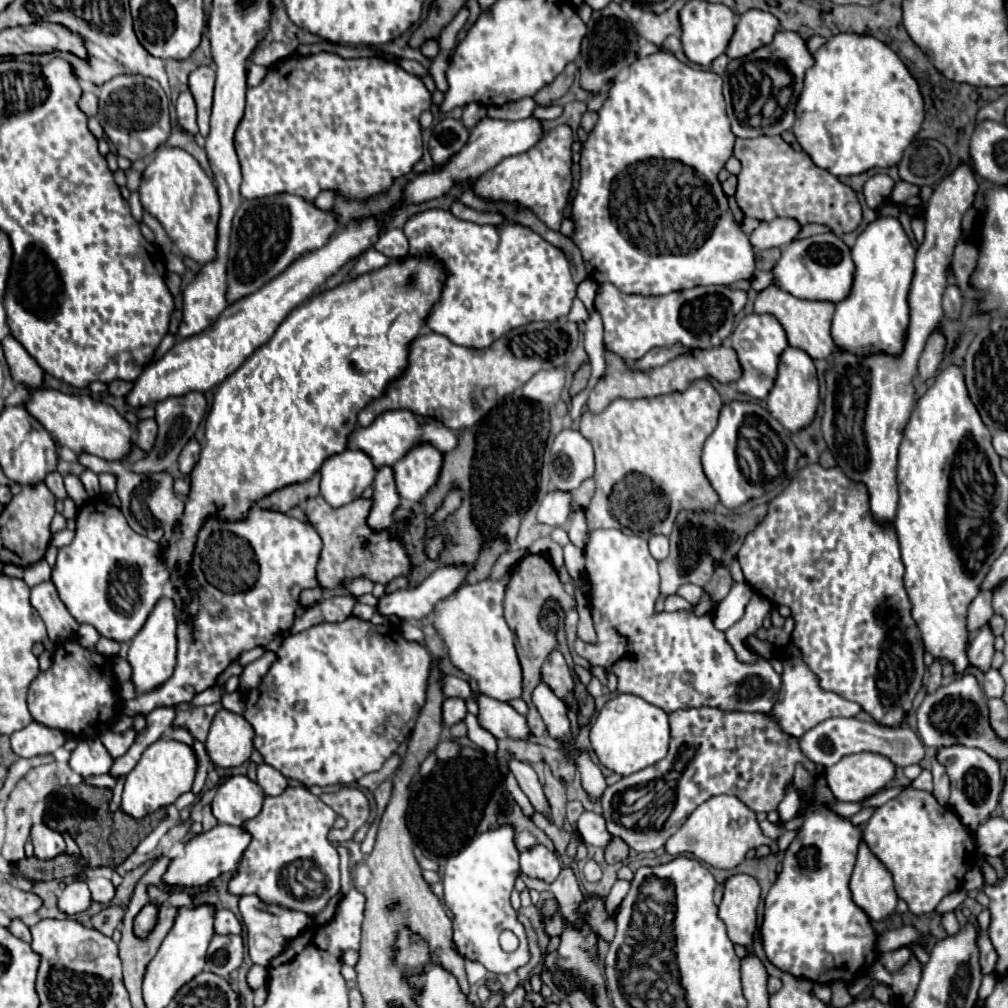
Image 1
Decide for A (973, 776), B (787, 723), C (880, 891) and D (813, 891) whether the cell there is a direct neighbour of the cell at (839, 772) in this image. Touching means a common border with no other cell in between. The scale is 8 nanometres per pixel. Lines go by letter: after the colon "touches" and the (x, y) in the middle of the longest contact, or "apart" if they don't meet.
A: apart
B: apart
C: apart
D: touches (829, 786)

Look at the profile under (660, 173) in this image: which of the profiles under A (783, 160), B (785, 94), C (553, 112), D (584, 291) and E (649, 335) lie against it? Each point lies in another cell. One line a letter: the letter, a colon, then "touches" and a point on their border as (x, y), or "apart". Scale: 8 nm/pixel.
A: touches (733, 146)
B: touches (725, 109)
C: apart
D: touches (594, 281)
E: touches (663, 294)

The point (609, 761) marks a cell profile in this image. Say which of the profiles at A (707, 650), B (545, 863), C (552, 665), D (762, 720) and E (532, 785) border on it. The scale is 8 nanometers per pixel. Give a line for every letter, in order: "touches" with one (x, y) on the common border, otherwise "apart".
A: touches (645, 700)
B: apart
C: apart
D: touches (661, 758)
E: apart

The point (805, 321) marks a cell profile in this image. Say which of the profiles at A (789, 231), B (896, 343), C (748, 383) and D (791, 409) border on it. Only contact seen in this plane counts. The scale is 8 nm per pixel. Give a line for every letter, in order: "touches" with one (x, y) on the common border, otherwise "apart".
A: apart
B: touches (831, 326)
C: touches (778, 322)
D: touches (802, 350)

